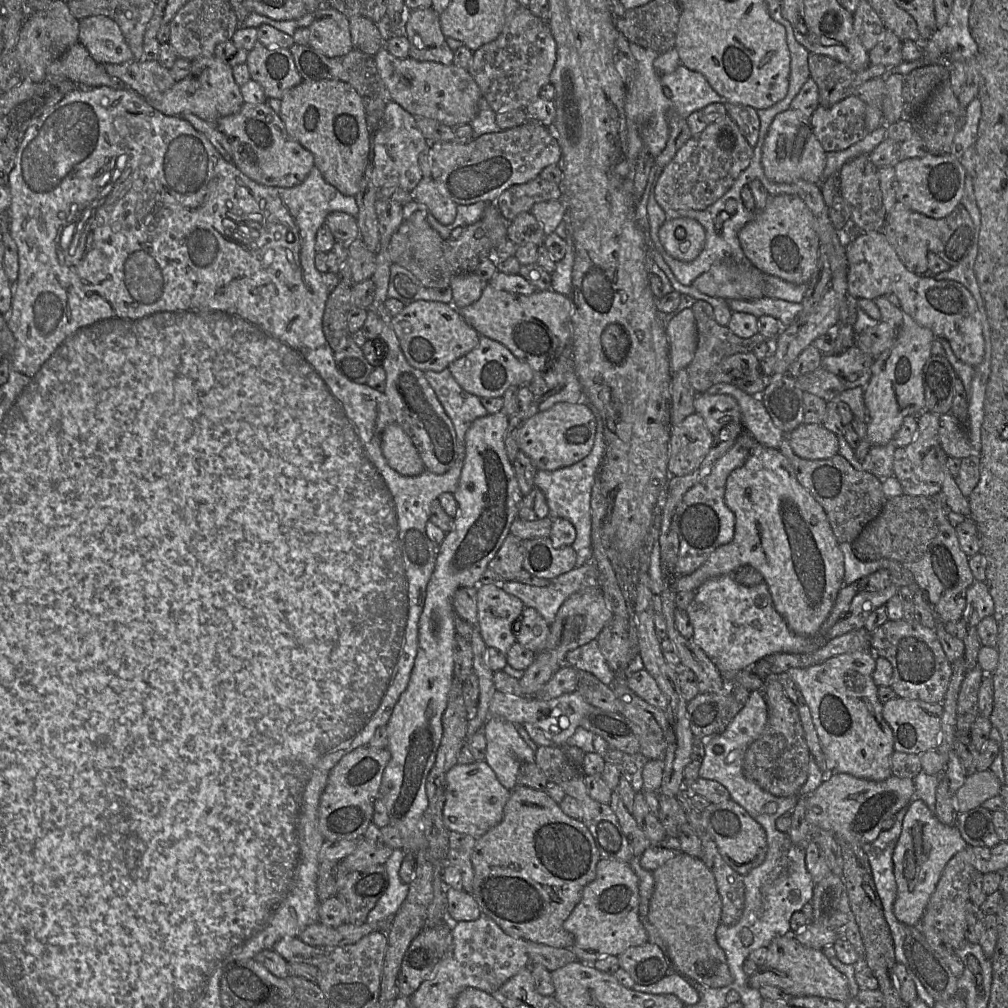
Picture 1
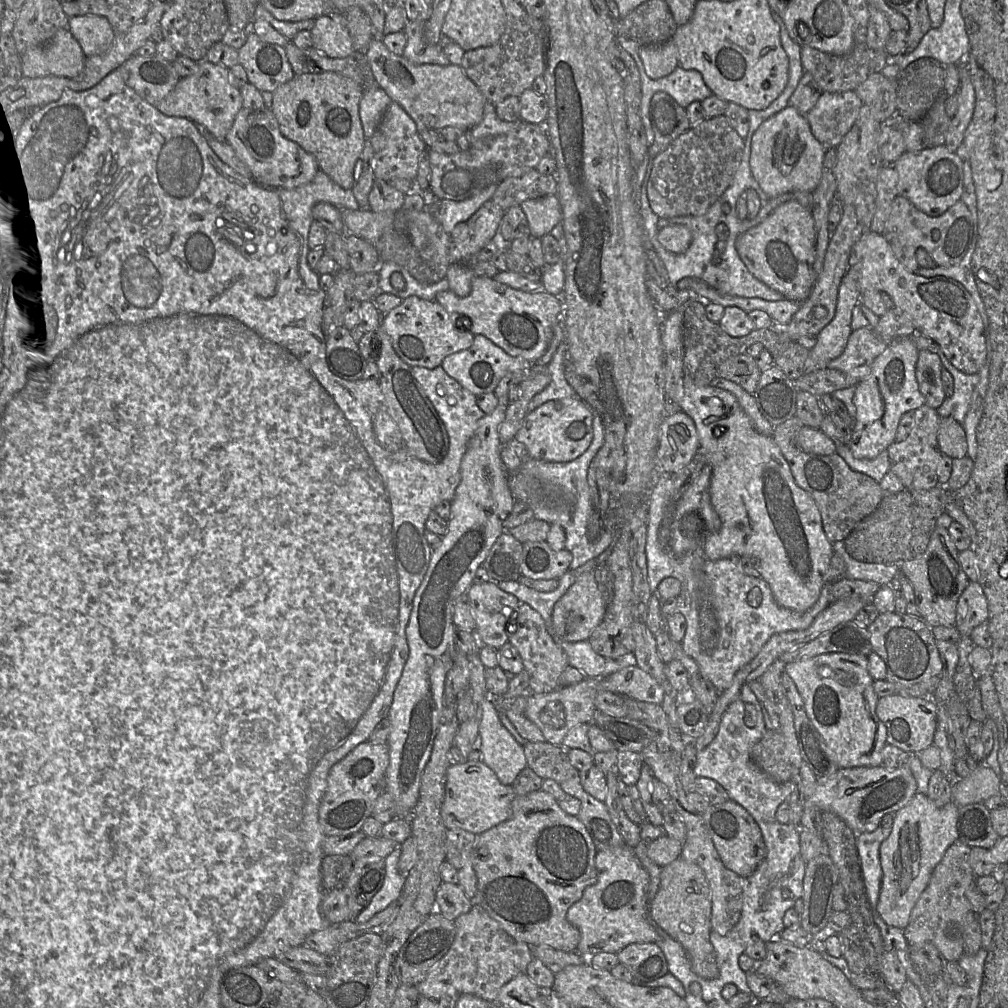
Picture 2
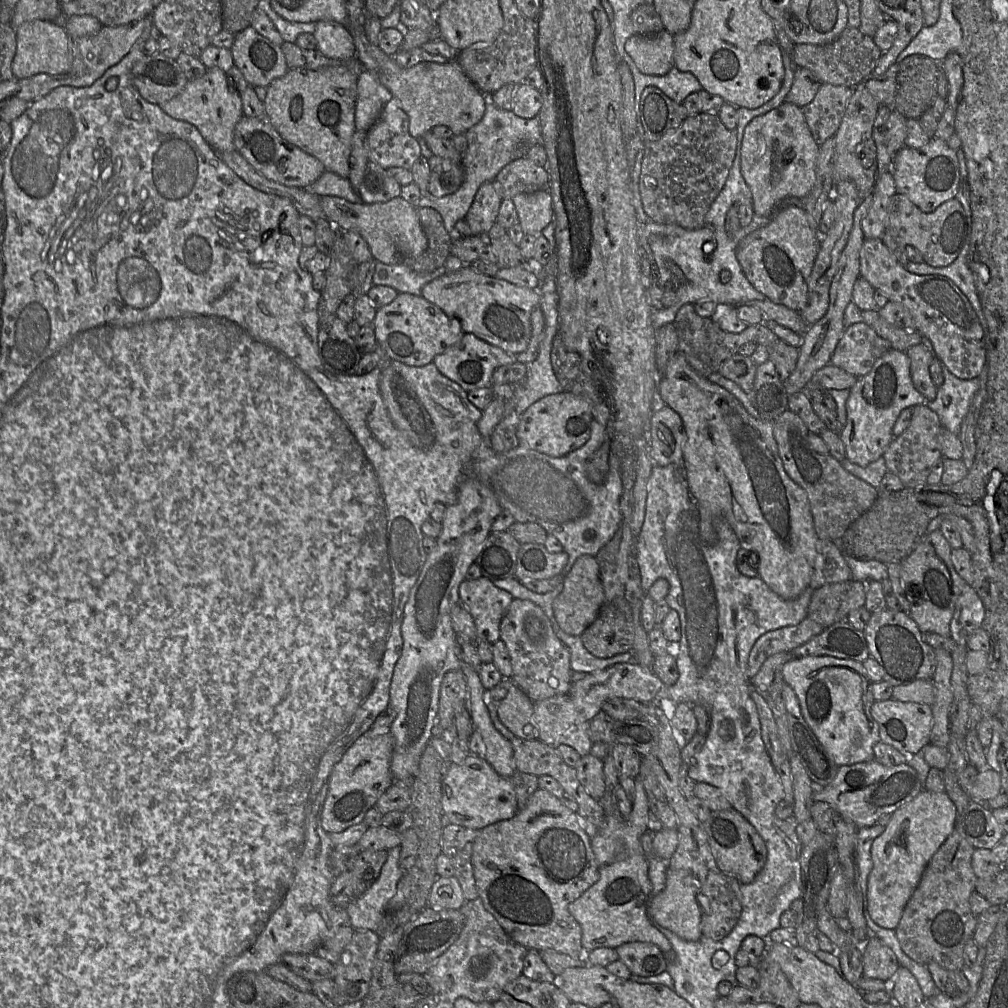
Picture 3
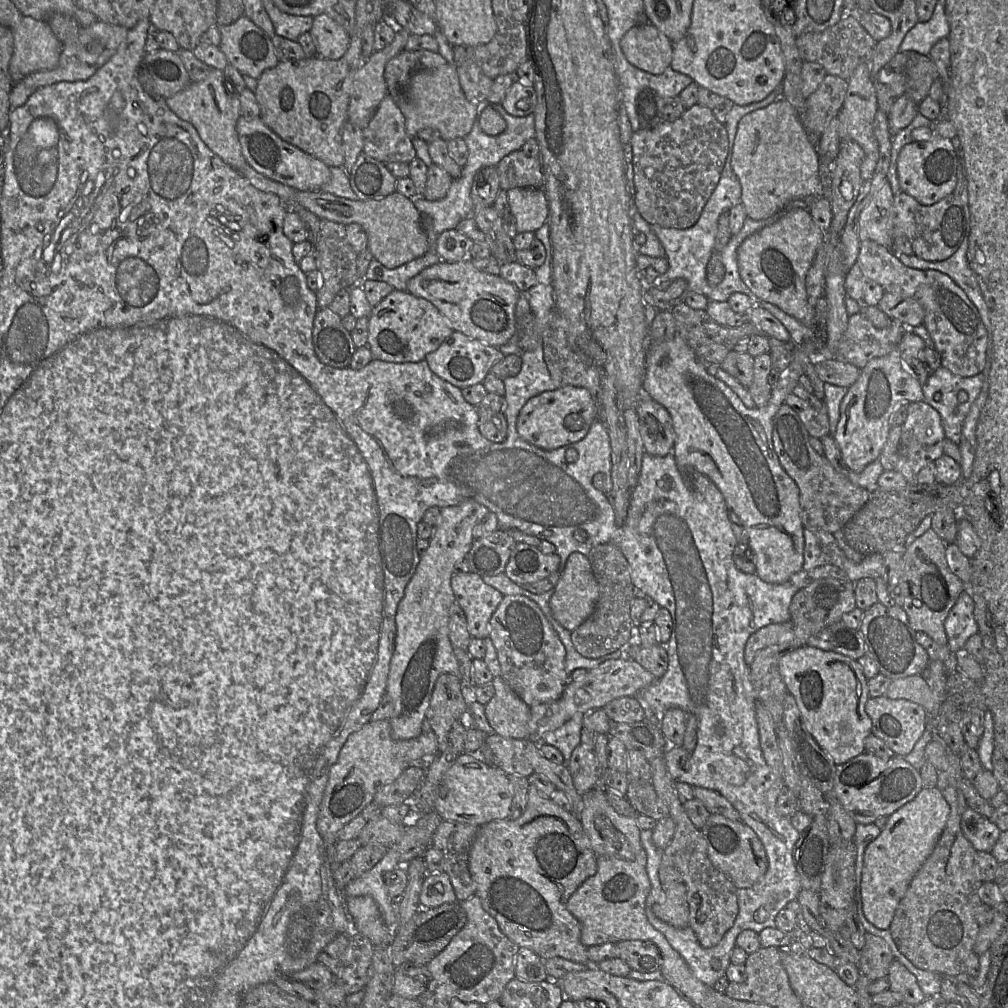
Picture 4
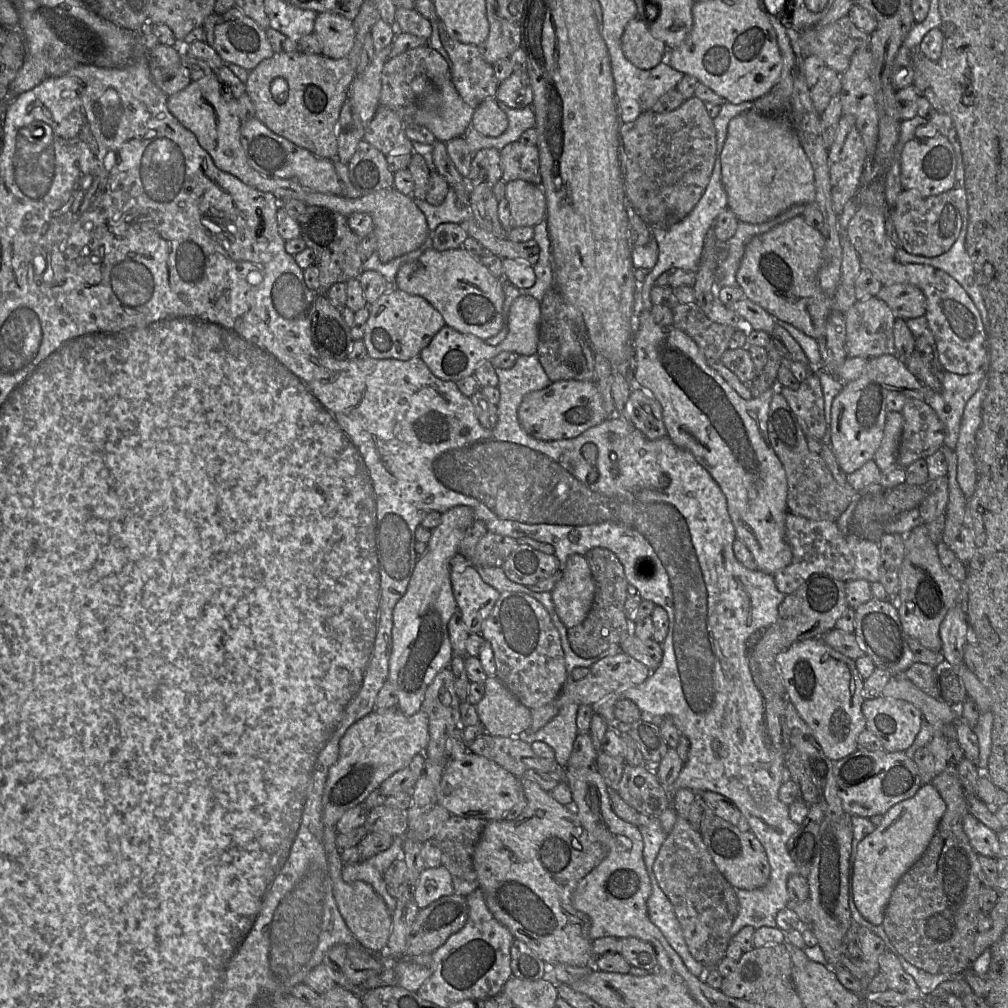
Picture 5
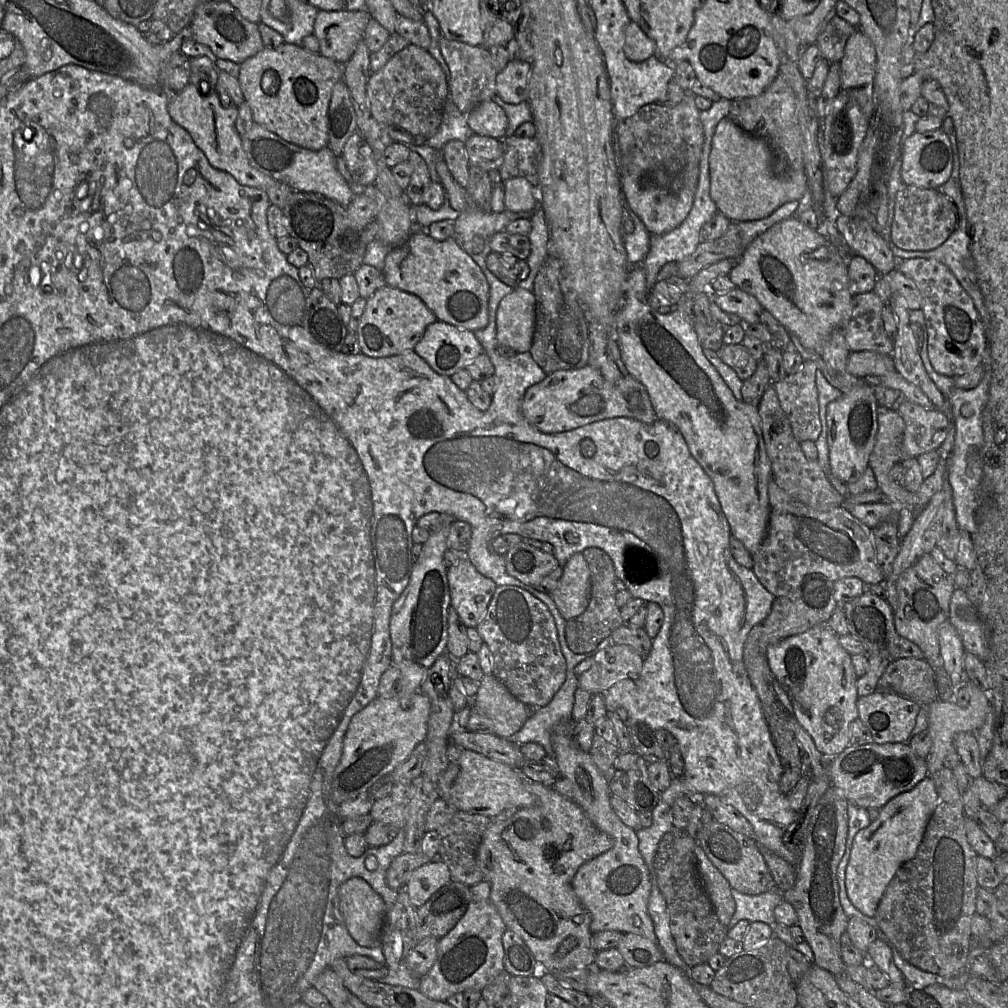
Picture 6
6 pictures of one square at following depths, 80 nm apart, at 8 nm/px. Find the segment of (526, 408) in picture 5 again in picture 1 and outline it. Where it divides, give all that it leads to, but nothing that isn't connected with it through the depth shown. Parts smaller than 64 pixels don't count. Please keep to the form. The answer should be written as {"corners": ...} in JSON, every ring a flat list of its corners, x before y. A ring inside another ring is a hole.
{"corners":[[558,402,530,417,517,434,517,443,539,470,553,471,571,466,591,452,596,419,586,403]]}

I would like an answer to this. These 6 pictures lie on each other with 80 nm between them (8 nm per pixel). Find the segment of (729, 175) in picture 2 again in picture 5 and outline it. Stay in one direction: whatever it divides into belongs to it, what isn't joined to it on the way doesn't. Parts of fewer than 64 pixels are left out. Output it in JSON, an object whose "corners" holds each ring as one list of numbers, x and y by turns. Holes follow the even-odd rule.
{"corners":[[693,96,671,112,645,111,635,121,621,123,619,137,619,160,625,193,639,216,650,227,670,227,685,219,709,184,717,158,716,129,704,102]]}

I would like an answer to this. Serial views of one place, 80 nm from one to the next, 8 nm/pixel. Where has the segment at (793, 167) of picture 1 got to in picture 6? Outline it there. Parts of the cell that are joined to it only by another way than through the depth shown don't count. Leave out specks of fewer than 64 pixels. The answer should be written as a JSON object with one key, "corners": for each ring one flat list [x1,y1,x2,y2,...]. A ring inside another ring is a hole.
{"corners":[[729,118,716,126,709,153,709,176,711,198,718,212,732,222,766,218,787,202,799,201,809,191,804,169,787,170,785,175,778,176,768,142,746,133]]}

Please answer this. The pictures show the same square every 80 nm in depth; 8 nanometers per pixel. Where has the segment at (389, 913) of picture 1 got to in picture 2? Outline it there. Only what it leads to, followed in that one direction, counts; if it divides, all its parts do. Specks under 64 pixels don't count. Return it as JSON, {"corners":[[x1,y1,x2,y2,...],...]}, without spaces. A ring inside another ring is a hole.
{"corners":[[398,845,385,858,385,878,382,887,372,898,371,902,355,918,358,923,369,921,377,913,384,910,393,902,399,902,405,883,405,878,398,871,398,861,401,855,401,848]]}

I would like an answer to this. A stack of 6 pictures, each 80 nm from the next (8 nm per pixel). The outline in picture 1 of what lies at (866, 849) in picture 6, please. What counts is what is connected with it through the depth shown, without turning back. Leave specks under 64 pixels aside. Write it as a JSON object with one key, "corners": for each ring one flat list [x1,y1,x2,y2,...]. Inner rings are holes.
{"corners":[[914,799,909,803,901,834,893,851,893,870,897,885,893,912,898,921,908,926,920,923,946,864,966,847,956,825,941,823,921,799]]}

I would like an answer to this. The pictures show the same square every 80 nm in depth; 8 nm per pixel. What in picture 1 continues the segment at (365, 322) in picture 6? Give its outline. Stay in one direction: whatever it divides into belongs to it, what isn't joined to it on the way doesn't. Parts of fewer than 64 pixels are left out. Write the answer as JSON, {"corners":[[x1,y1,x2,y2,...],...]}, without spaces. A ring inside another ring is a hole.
{"corners":[[417,300,406,304,390,322,407,362,422,371,448,369,456,359,466,355,479,343,479,333,449,303]]}

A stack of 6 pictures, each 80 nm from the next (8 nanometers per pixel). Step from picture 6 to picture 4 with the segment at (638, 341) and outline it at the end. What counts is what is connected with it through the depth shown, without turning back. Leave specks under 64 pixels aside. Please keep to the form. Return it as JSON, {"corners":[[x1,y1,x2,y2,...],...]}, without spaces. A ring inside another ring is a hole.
{"corners":[[676,335,673,339,660,342,653,343,649,340,649,346,646,352,646,362,645,362,645,375,643,380,643,394,659,404,661,404,670,414,673,424,673,429,675,432,675,442,673,447,673,455,676,459,676,463,680,470,686,475,689,473,699,473,708,477,718,488,721,494,724,497,729,519,731,522,732,530,736,536,736,539,739,544,743,546,747,546,751,549,754,554,755,564,756,564,756,574,765,582,780,584,788,582,790,577,796,572,800,571,803,562,804,562,804,525,802,523,801,518,801,509,799,502,799,489,796,483,789,477,789,475,785,472,783,467,781,466,778,456,774,450,773,442,772,442,772,428,773,428,773,418,779,407,785,403,785,399,793,389,799,384,799,378,803,373,804,364,806,362,810,362,809,354,815,354,814,352,818,352,818,349,821,347,821,342,818,340,810,340,801,347,797,347,795,349,795,358,789,365,786,372,781,376,779,381,773,386,771,397,768,403,762,407,755,408,747,408,741,399,736,395,736,393,731,390,725,383,711,376,706,367,702,365,698,359,696,358,693,350,686,344,686,342]]}

